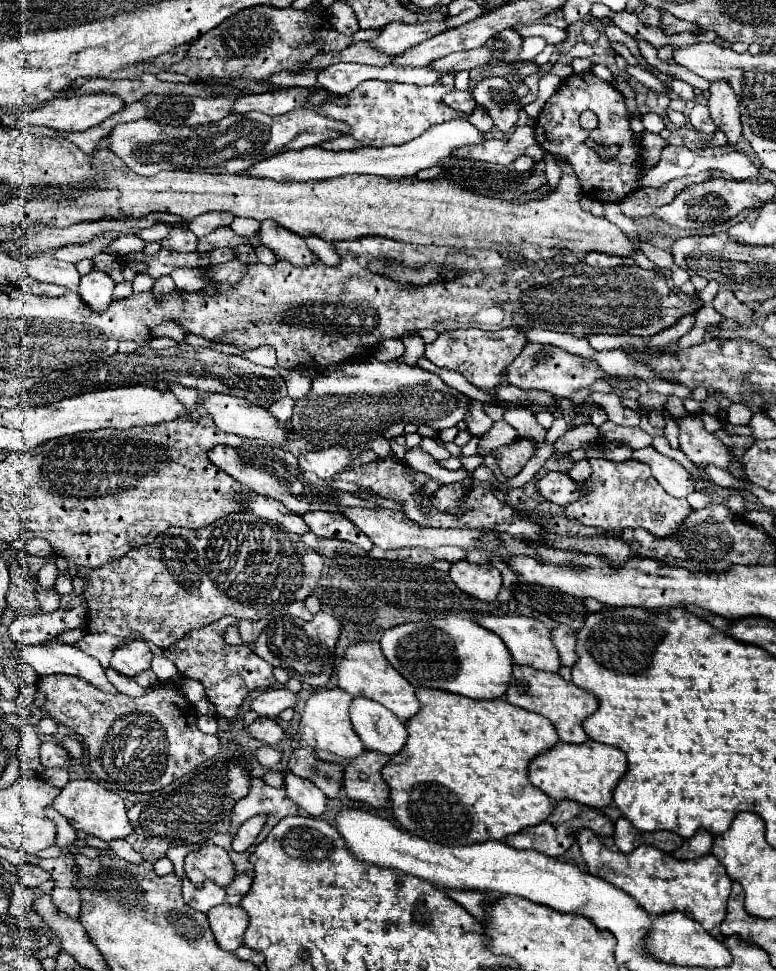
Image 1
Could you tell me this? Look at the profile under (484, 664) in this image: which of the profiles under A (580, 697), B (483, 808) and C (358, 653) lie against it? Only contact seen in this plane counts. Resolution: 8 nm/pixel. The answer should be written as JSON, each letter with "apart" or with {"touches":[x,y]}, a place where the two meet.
{"A":{"touches":[509,680]},"B":{"touches":[458,693]},"C":{"touches":[394,667]}}

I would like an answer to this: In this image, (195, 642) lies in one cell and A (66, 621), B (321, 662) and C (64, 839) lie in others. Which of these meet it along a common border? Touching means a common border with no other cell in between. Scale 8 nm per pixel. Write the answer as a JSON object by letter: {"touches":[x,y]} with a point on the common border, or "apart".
{"A":"apart","B":{"touches":[258,655]},"C":"apart"}

